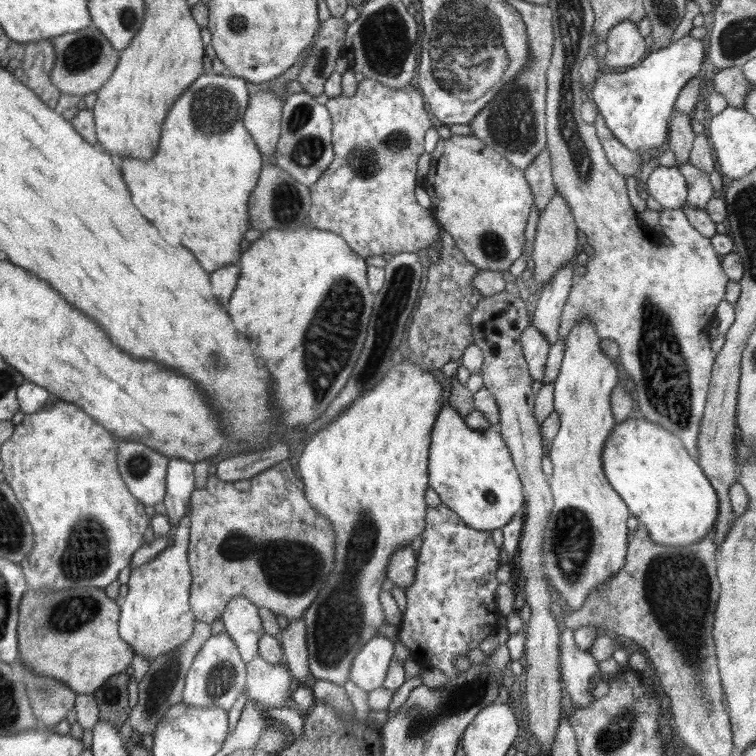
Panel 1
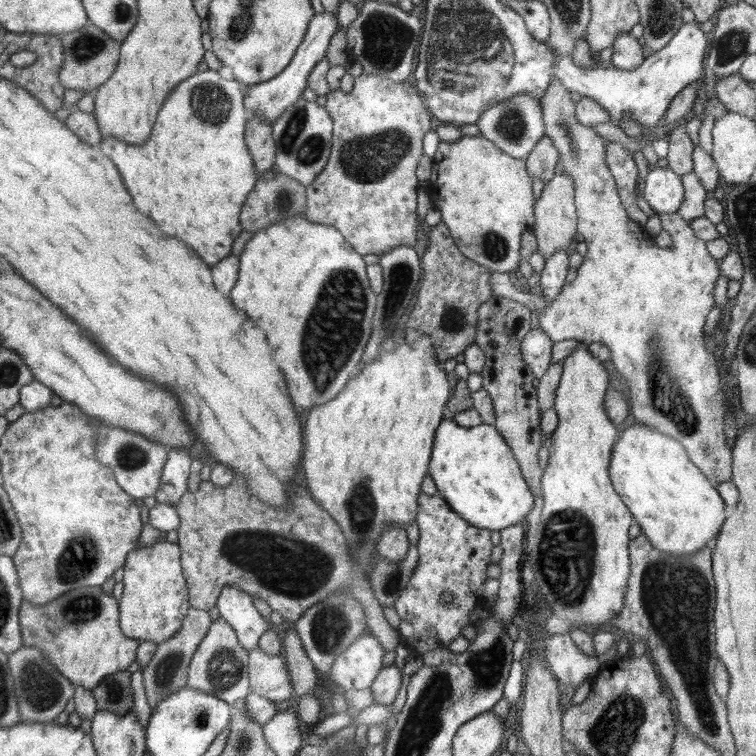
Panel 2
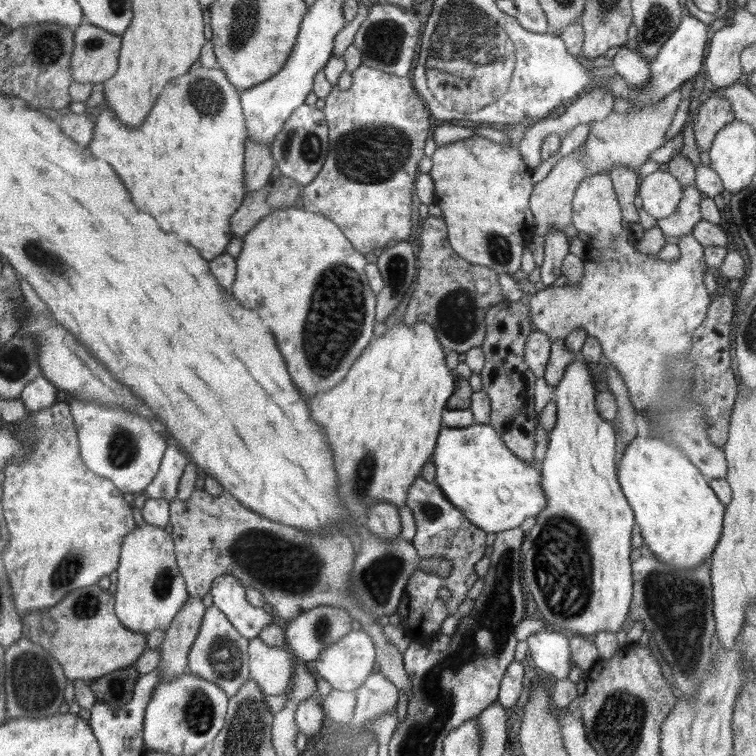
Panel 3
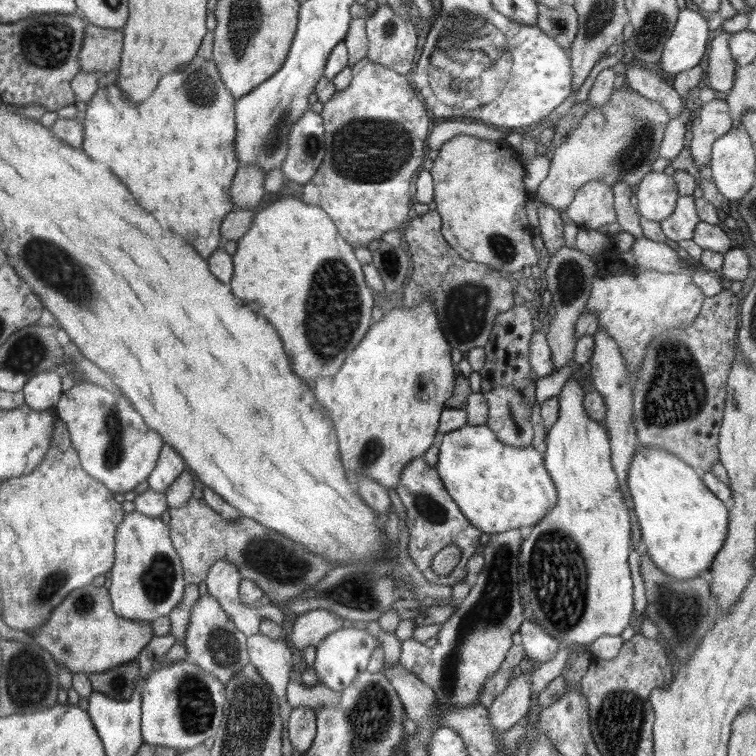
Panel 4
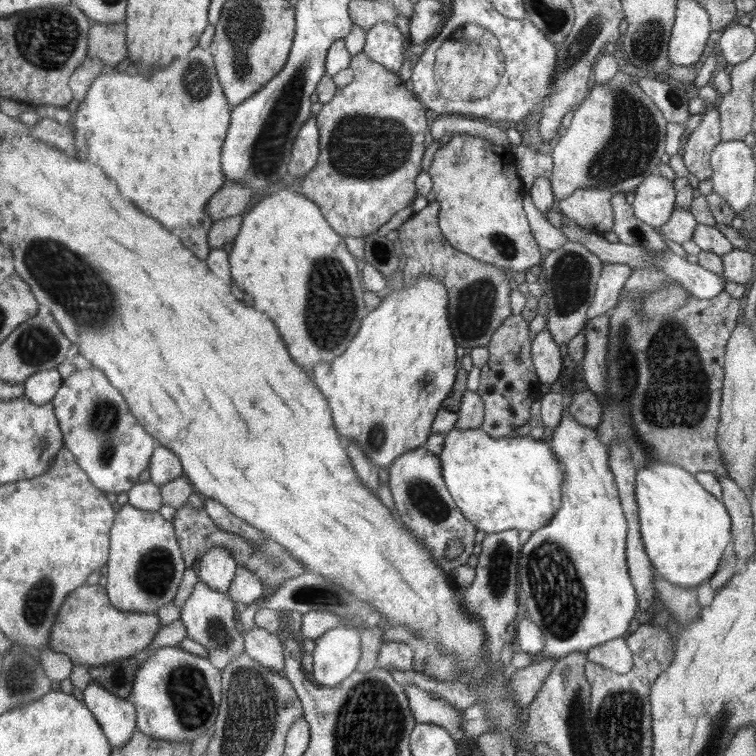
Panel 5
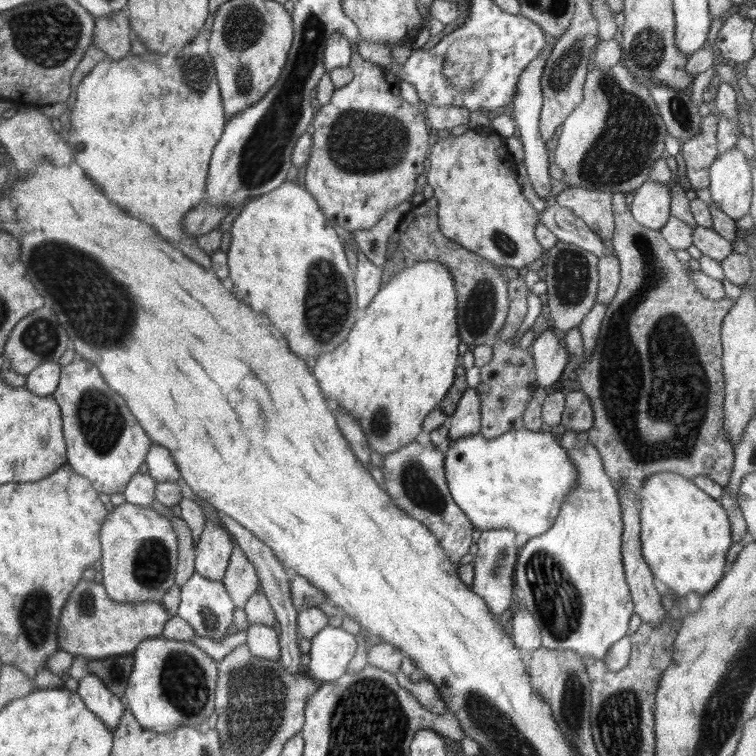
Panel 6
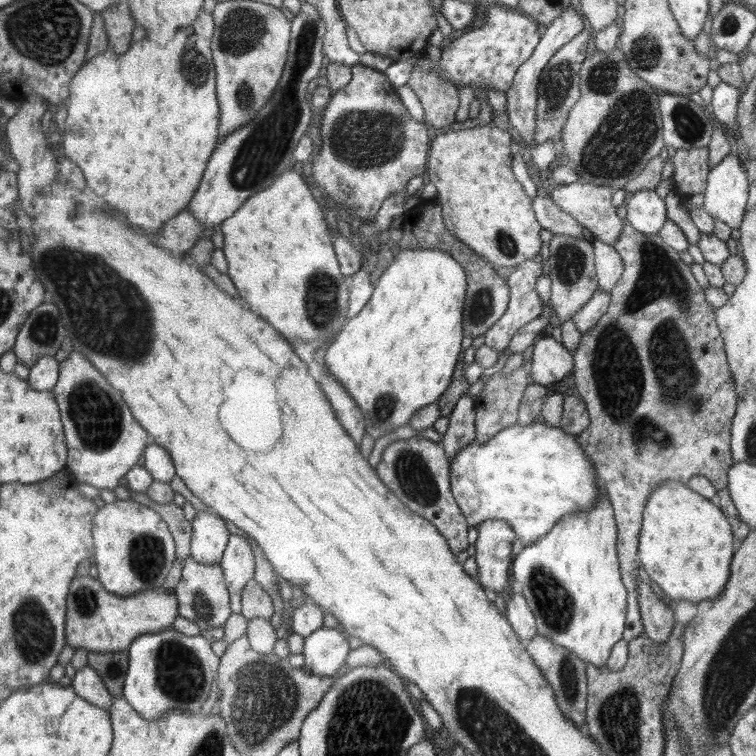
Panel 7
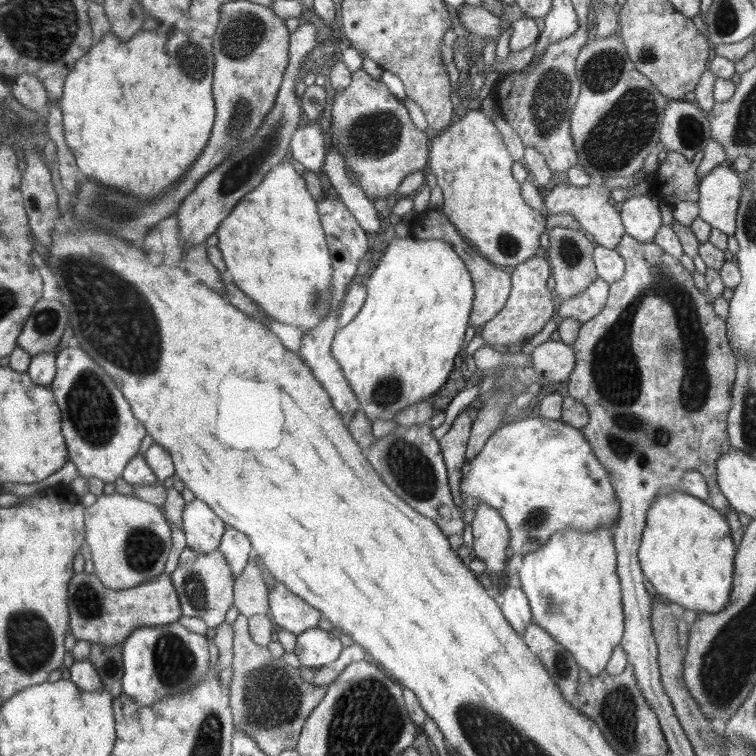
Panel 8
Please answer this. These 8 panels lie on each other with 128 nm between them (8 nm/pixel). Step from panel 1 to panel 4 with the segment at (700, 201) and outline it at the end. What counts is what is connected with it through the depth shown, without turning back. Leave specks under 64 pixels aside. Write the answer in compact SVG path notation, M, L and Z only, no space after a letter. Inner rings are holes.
M679 196L672 214L659 223L667 238L677 243L679 240L690 240L700 221L694 196Z

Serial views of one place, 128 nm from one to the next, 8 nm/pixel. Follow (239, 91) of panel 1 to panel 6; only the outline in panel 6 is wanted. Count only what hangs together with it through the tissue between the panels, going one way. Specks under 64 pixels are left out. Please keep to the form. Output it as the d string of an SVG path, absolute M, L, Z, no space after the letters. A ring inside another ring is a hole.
M200 33L194 40L188 41L184 48L174 47L164 54L156 51L148 50L148 53L143 55L130 54L120 60L106 58L100 63L96 64L90 72L75 87L76 100L70 107L70 128L66 130L65 138L68 146L72 148L72 156L74 156L74 163L78 164L84 174L88 178L92 178L100 190L118 206L124 208L124 212L128 212L132 218L152 226L152 230L156 230L164 240L168 240L170 244L176 244L176 248L180 252L184 252L192 262L200 264L202 268L206 268L206 272L212 272L211 257L202 252L198 248L196 237L184 234L180 228L184 224L180 224L182 216L186 215L188 211L192 210L200 201L206 196L206 184L208 184L208 167L210 166L210 158L212 158L212 151L214 151L216 144L220 140L224 127L226 126L227 117L224 112L222 98L219 92L216 74L214 74L214 64L209 53L209 43L207 39Z

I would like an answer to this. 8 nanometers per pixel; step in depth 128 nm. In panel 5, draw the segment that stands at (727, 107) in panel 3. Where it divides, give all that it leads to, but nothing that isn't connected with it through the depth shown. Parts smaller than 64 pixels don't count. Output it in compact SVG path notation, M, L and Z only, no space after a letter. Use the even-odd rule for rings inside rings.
M712 106L705 110L698 127L684 143L684 164L690 174L698 180L708 180L712 176L711 152L721 142L720 112Z

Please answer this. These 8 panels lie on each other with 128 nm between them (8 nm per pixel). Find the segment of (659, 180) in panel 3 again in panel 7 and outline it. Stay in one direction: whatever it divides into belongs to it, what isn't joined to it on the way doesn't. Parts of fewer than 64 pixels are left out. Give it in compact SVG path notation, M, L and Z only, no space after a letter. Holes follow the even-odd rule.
M656 190L631 193L624 205L627 208L625 220L642 234L656 235L666 222L666 204Z

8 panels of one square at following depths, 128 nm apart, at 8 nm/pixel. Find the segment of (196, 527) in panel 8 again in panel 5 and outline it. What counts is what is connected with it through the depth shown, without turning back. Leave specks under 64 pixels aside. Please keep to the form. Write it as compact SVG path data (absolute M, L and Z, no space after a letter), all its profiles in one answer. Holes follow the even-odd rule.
M220 546L212 547L199 559L198 576L210 588L228 593L237 566L228 549Z

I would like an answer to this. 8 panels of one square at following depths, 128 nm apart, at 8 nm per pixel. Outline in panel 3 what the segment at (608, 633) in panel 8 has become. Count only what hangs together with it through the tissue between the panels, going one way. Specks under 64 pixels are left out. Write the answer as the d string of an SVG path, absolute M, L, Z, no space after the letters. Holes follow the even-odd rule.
M580 358L578 361L573 361L555 389L557 419L554 429L548 433L550 442L545 459L539 465L542 477L540 485L548 497L548 508L544 508L538 514L536 526L525 533L521 546L524 548L521 550L521 555L524 556L521 560L521 584L524 590L528 590L528 597L536 602L536 608L542 614L542 620L546 622L548 629L586 638L592 638L602 631L616 634L628 620L632 602L633 573L630 543L633 529L637 527L632 507L626 500L617 477L618 437L614 424L604 420L596 412L598 391L584 360Z

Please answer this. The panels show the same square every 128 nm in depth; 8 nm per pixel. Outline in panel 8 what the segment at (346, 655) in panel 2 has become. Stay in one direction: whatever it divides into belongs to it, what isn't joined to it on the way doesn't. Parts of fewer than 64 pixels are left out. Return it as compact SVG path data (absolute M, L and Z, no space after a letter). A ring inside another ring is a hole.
M316 626L296 635L294 654L302 666L318 668L334 662L342 649L339 638Z

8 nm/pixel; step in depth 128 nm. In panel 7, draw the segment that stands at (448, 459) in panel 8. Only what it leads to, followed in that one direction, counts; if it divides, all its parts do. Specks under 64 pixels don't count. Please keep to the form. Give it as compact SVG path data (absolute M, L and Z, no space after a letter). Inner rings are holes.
M465 393L457 400L452 414L448 416L446 433L439 442L449 459L456 456L460 448L466 448L475 441L475 414L475 400Z

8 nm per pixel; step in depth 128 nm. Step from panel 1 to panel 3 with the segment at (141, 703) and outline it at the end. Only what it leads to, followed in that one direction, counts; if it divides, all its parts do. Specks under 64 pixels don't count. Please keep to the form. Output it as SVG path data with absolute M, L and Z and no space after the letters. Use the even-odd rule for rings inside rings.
M188 595L186 603L166 628L157 667L160 669L160 680L170 680L189 670L188 651L198 635L204 611L206 606L202 603L202 598Z

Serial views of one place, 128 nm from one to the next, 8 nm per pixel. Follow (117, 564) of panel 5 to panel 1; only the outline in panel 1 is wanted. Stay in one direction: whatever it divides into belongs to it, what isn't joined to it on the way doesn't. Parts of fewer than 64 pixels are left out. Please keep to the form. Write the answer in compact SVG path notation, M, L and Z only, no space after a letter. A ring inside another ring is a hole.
M187 515L180 519L172 538L173 546L166 547L150 562L131 568L128 593L119 603L120 638L134 649L134 654L144 655L150 662L158 655L180 647L194 631L195 616L189 604L192 574L187 562L190 538L190 518Z

